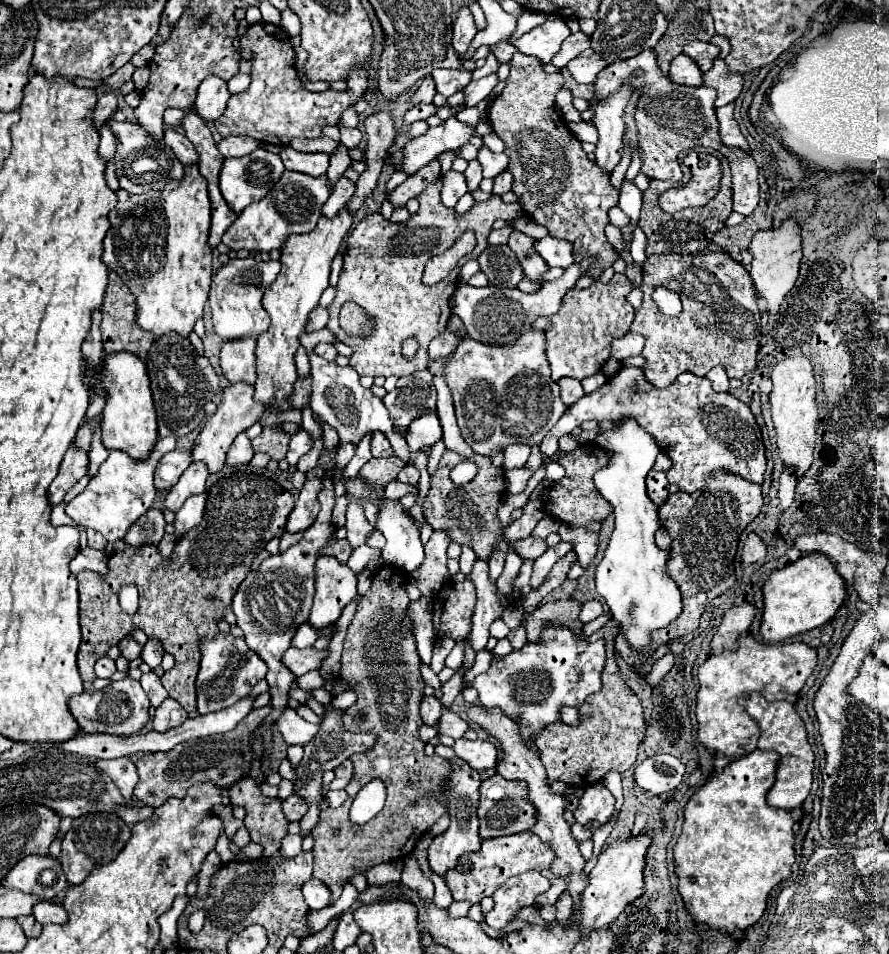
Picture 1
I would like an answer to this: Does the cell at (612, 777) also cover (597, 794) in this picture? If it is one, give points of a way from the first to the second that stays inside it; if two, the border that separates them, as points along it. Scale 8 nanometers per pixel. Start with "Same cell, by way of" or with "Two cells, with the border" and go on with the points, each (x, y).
Two cells, with the border (601, 782), (613, 794), (613, 796), (615, 796), (616, 799), (615, 810), (613, 811), (612, 816)

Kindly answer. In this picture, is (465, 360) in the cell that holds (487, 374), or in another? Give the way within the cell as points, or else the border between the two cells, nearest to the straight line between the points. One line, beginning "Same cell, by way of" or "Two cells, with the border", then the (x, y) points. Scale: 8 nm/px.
Same cell, by way of (474, 368)

